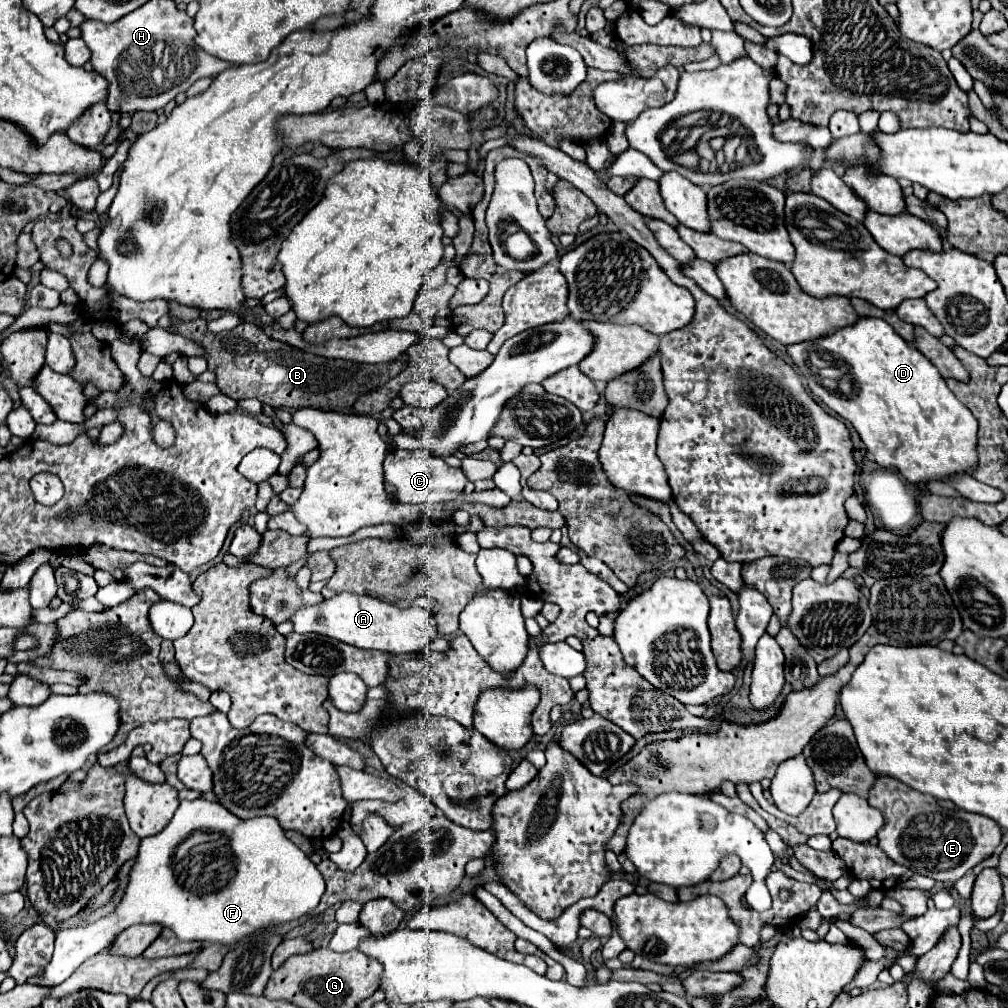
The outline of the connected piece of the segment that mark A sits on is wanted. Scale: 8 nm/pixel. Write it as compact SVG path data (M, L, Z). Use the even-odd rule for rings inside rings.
M336 593L330 599L324 599L320 605L300 607L288 617L294 631L300 635L316 633L344 641L358 649L372 651L390 651L390 653L414 653L420 651L432 637L436 637L436 621L422 607L400 609L386 601L380 601L370 595L356 593Z

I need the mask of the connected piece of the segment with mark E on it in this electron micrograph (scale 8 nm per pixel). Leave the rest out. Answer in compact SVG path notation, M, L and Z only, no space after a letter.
M876 775L868 803L880 809L886 821L878 831L880 849L892 861L934 881L958 881L968 869L988 859L1002 839L1002 829L996 821L962 809L944 809L932 795L908 789L908 785L902 785L894 777Z

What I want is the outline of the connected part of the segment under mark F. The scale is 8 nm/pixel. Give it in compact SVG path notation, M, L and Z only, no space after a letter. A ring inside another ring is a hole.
M202 797L196 801L182 801L176 815L162 833L158 833L156 837L142 839L136 865L130 873L126 895L118 905L118 909L106 919L100 919L96 923L86 923L74 929L58 931L52 961L42 969L42 973L30 977L28 983L40 987L60 985L70 977L70 973L76 967L80 967L80 963L104 951L118 933L122 933L124 929L136 923L160 923L172 929L176 937L182 941L232 945L238 943L242 937L254 933L256 929L268 925L280 925L308 915L320 903L322 893L324 893L324 879L320 871L306 857L304 851L300 851L292 841L286 839L284 829L272 817L256 817L244 821L228 813L228 809L224 809L220 803L212 803ZM186 839L188 845L182 847Z

